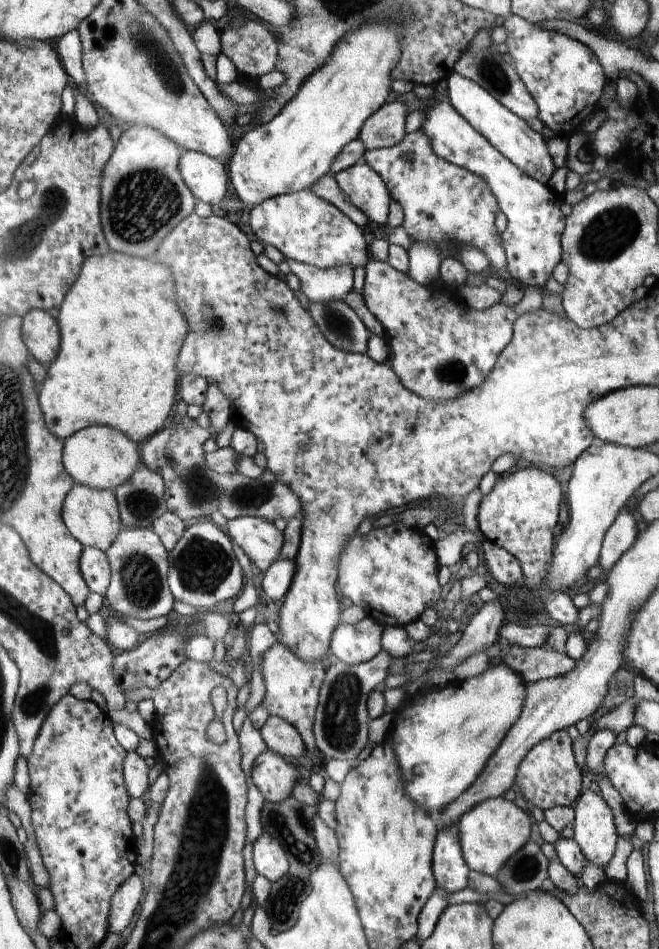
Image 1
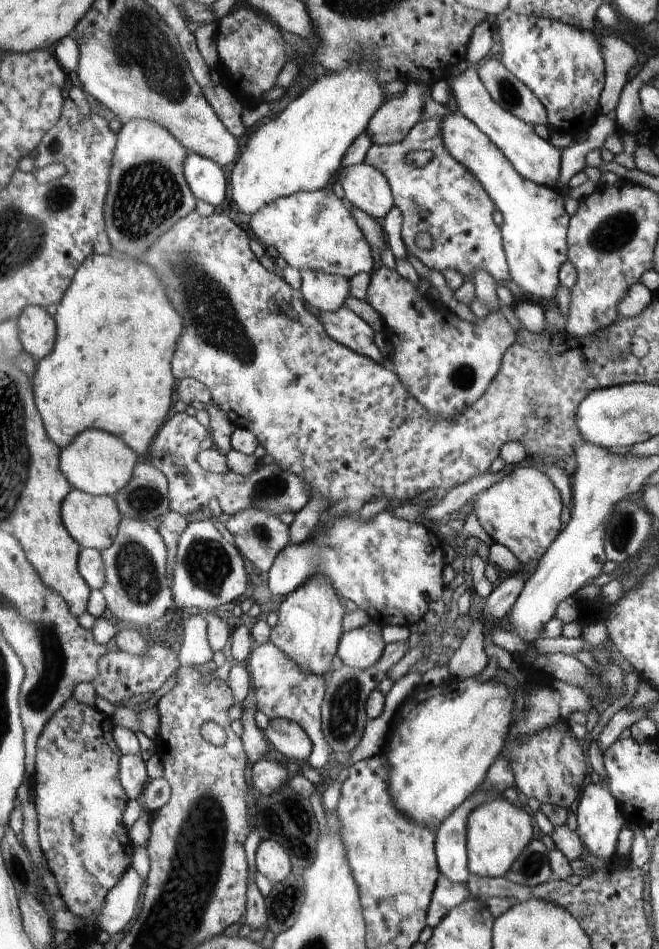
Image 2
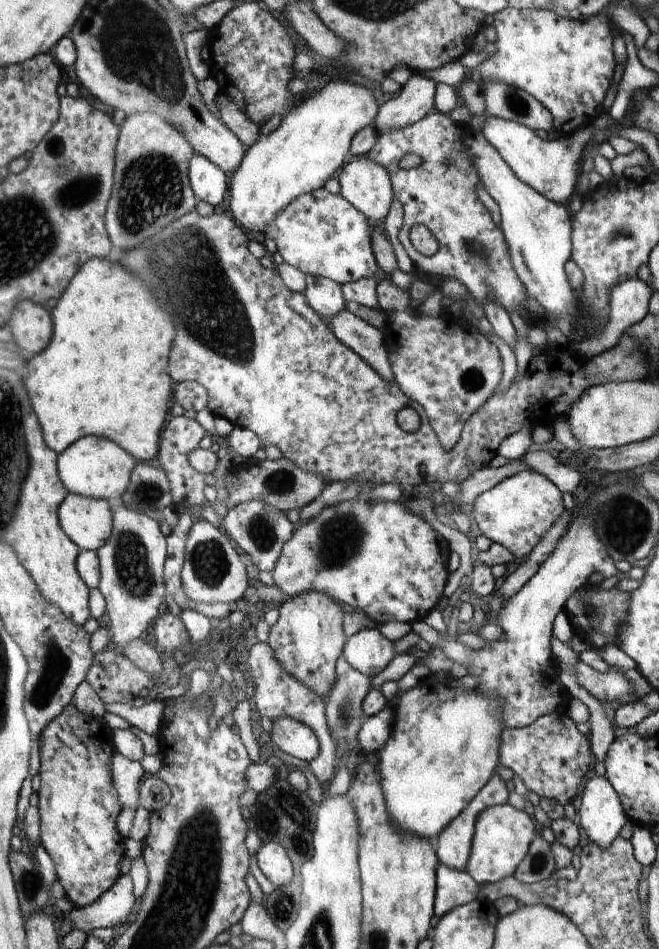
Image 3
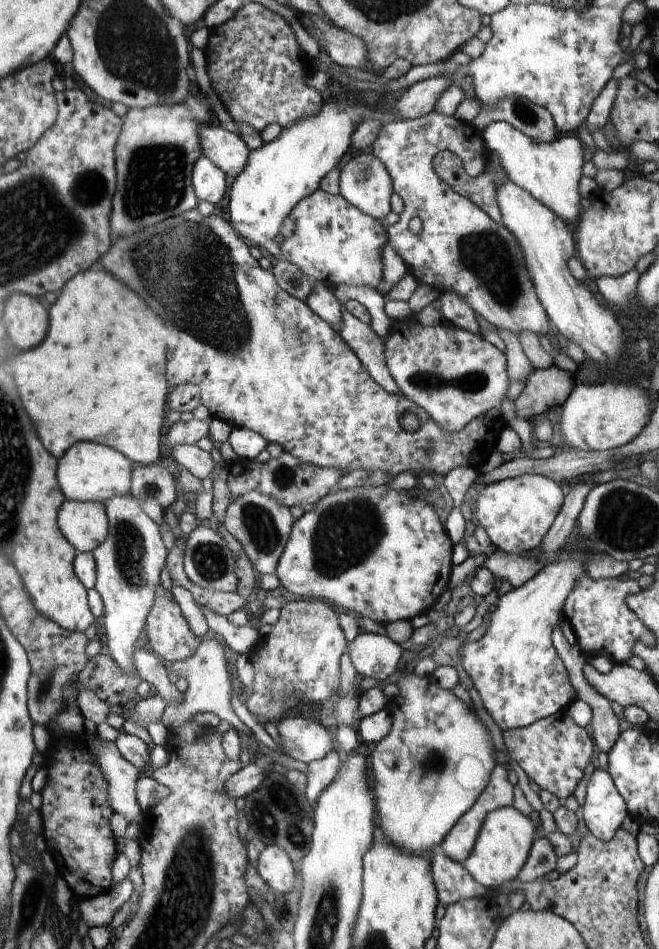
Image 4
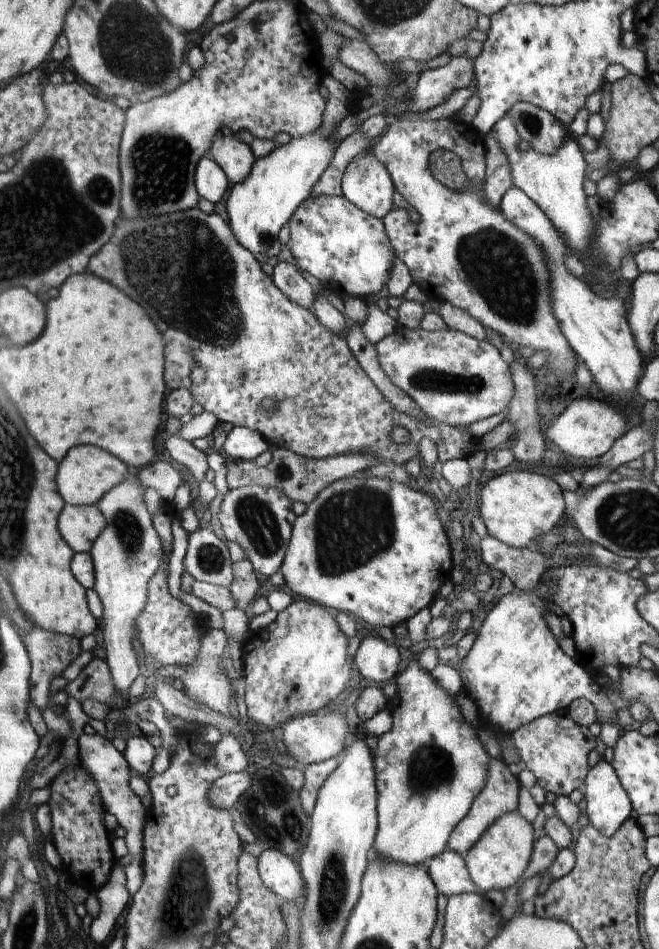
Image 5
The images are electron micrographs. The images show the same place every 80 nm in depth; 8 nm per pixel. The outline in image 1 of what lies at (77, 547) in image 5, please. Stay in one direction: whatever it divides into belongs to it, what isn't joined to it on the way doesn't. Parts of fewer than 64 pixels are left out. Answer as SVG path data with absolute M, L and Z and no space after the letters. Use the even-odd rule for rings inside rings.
M75 484L66 495L62 505L62 520L68 532L83 547L94 547L101 551L112 548L113 542L124 530L121 521L120 504L116 504L114 492L110 489L95 489L88 485Z

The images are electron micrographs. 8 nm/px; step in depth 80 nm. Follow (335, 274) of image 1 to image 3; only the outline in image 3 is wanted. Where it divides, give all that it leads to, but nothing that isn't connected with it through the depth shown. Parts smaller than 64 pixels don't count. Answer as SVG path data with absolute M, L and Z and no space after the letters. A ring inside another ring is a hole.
M306 276L306 290L303 296L310 308L325 319L336 318L342 310L345 310L347 304L340 284L328 278Z

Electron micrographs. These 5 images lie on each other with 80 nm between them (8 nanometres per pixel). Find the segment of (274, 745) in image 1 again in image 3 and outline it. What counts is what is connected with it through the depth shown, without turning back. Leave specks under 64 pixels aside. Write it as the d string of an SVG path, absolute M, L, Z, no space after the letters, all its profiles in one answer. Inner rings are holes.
M281 717L273 721L271 741L286 754L310 763L320 752L318 736L306 724L294 718Z

